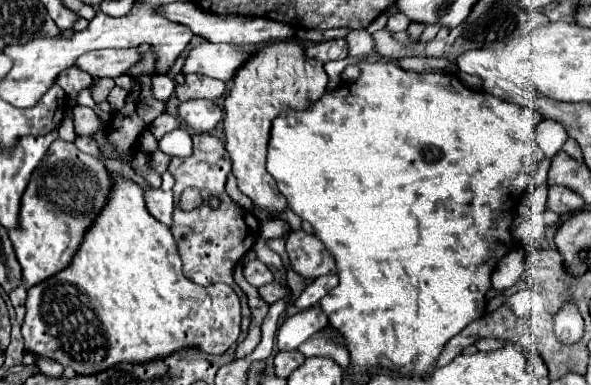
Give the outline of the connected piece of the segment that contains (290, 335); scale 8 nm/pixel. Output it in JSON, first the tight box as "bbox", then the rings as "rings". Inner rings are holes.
{"bbox":[276,306,328,350],"rings":[[[314,306],[314,308],[302,310],[284,320],[276,336],[276,346],[278,350],[296,350],[304,340],[308,340],[324,326],[328,326],[328,318],[326,314],[322,314],[322,308]]]}

